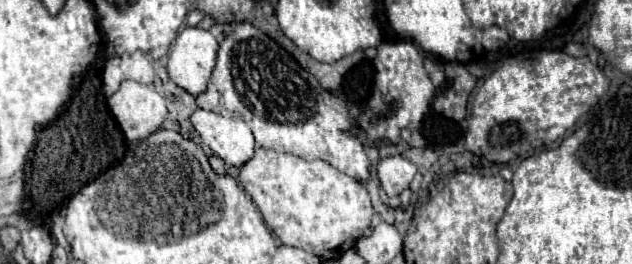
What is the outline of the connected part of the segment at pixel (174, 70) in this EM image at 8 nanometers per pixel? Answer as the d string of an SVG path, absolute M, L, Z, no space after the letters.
M185 28L169 52L169 78L193 96L203 94L215 68L217 48L219 44L209 30Z

